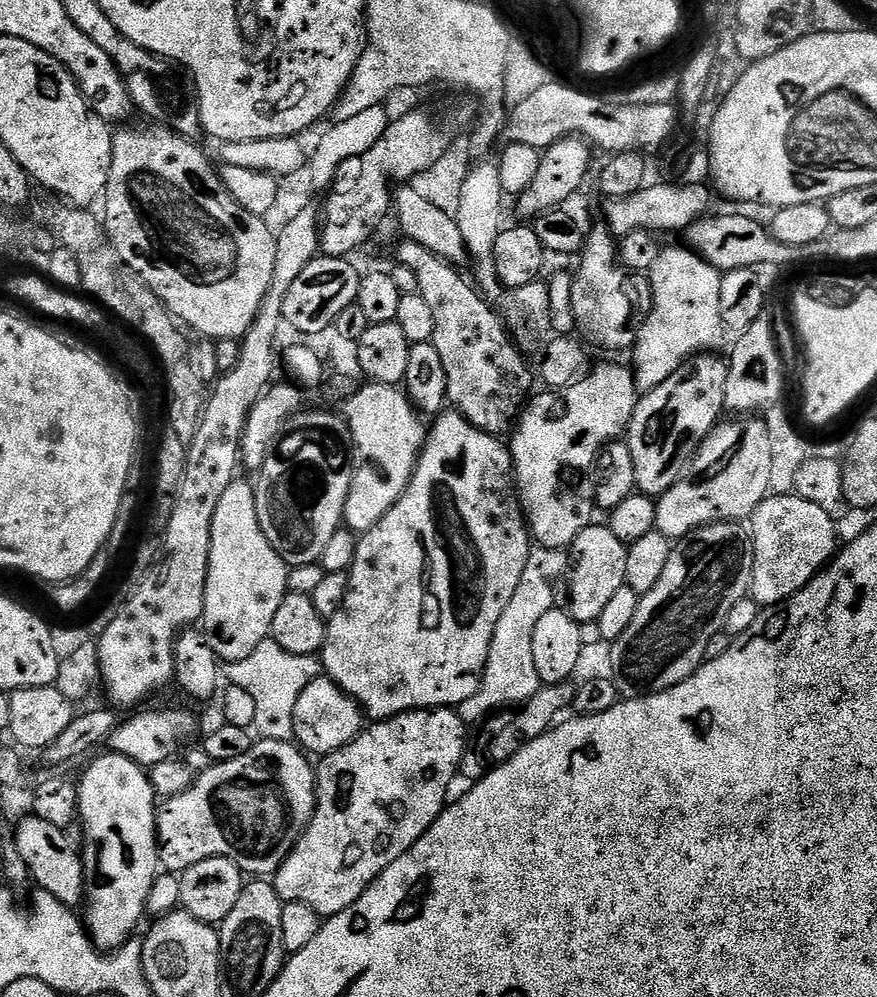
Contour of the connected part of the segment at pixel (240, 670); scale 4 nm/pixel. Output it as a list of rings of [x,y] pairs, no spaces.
[[[271,638],[260,643],[253,654],[244,659],[229,661],[224,668],[227,683],[242,687],[254,699],[254,706],[257,707],[253,724],[255,733],[261,739],[286,742],[295,739],[293,716],[298,696],[321,672],[322,662],[317,655],[290,654]]]

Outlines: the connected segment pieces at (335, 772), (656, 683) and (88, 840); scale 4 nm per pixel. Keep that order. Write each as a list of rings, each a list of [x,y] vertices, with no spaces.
[[[418,708],[414,712],[403,712],[392,716],[383,722],[369,723],[364,731],[354,737],[346,746],[323,757],[314,768],[316,809],[312,815],[312,821],[308,823],[305,832],[300,835],[300,840],[294,846],[292,853],[284,859],[280,869],[274,873],[276,893],[281,900],[290,904],[302,902],[306,906],[310,906],[310,910],[314,910],[322,918],[337,916],[342,910],[350,907],[380,877],[382,870],[386,870],[386,866],[390,866],[390,862],[397,860],[404,852],[410,851],[414,842],[418,842],[418,838],[422,838],[422,834],[426,834],[426,830],[430,830],[430,826],[440,817],[446,807],[446,801],[449,799],[448,787],[451,786],[452,779],[461,771],[464,762],[464,749],[468,747],[469,743],[470,728],[469,725],[462,722],[459,711],[452,708]]]
[[[729,522],[726,524],[702,526],[698,530],[691,532],[690,535],[675,541],[672,546],[670,559],[666,562],[666,570],[662,570],[662,578],[658,578],[654,590],[650,590],[641,595],[638,614],[634,614],[634,622],[630,622],[630,627],[623,632],[622,638],[611,641],[614,662],[614,674],[612,680],[615,682],[621,697],[626,700],[637,700],[643,696],[665,692],[674,686],[678,686],[678,682],[682,682],[686,678],[690,678],[694,675],[706,659],[706,646],[710,646],[710,638],[714,638],[714,634],[721,632],[724,623],[726,622],[726,614],[730,614],[730,610],[734,607],[734,602],[745,599],[745,597],[749,595],[751,586],[752,542],[743,523]]]
[[[105,751],[105,756],[100,756],[97,760],[87,761],[88,769],[84,772],[84,777],[79,777],[79,805],[78,805],[78,824],[84,827],[84,848],[82,844],[82,859],[84,861],[84,887],[86,889],[86,905],[88,909],[82,912],[82,920],[86,925],[86,931],[95,942],[101,952],[107,954],[117,952],[127,940],[133,939],[137,935],[136,927],[140,924],[140,919],[144,916],[144,911],[148,908],[148,899],[152,896],[152,887],[156,884],[156,875],[161,875],[160,866],[160,840],[156,836],[156,818],[158,815],[158,797],[156,791],[152,789],[152,782],[149,773],[144,768],[135,764],[130,758],[123,757],[116,752]]]

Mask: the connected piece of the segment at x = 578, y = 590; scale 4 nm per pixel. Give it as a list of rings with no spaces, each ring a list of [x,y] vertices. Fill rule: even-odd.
[[[593,523],[586,530],[582,530],[582,534],[578,534],[578,538],[570,549],[570,576],[572,572],[572,581],[568,584],[568,605],[566,605],[566,611],[581,626],[588,626],[595,622],[598,614],[602,614],[602,609],[610,602],[612,595],[618,590],[622,590],[622,586],[625,584],[624,579],[626,578],[627,553],[628,545],[623,544],[618,538],[614,538],[612,531],[603,523]]]

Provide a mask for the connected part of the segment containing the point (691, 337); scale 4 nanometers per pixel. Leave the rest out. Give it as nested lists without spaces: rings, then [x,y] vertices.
[[[687,246],[665,247],[658,254],[647,279],[652,288],[652,308],[643,319],[636,333],[635,345],[631,349],[630,371],[636,380],[637,393],[654,390],[674,370],[694,356],[711,353],[726,336],[722,322],[722,273],[710,266]]]

